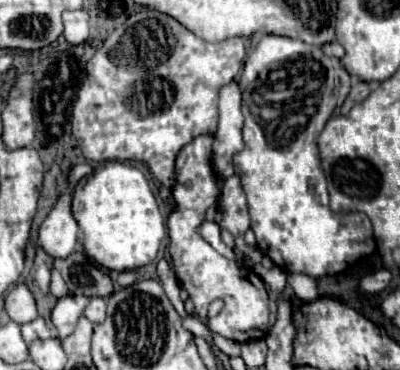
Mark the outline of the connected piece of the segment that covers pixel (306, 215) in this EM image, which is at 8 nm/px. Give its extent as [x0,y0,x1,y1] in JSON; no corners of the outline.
[233,36,375,278]

